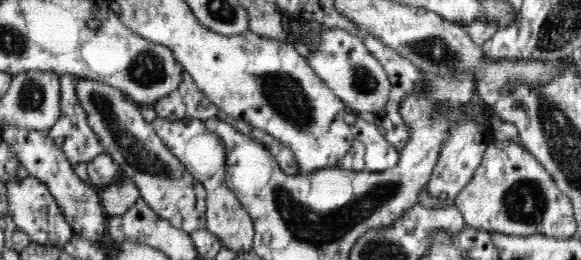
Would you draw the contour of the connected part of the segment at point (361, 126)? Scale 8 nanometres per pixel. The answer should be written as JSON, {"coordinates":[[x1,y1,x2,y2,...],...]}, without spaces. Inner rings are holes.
{"coordinates":[[347,111,344,118,354,140,364,145,365,170,380,173,398,164,399,149,382,137,374,123,367,122,351,111]]}

